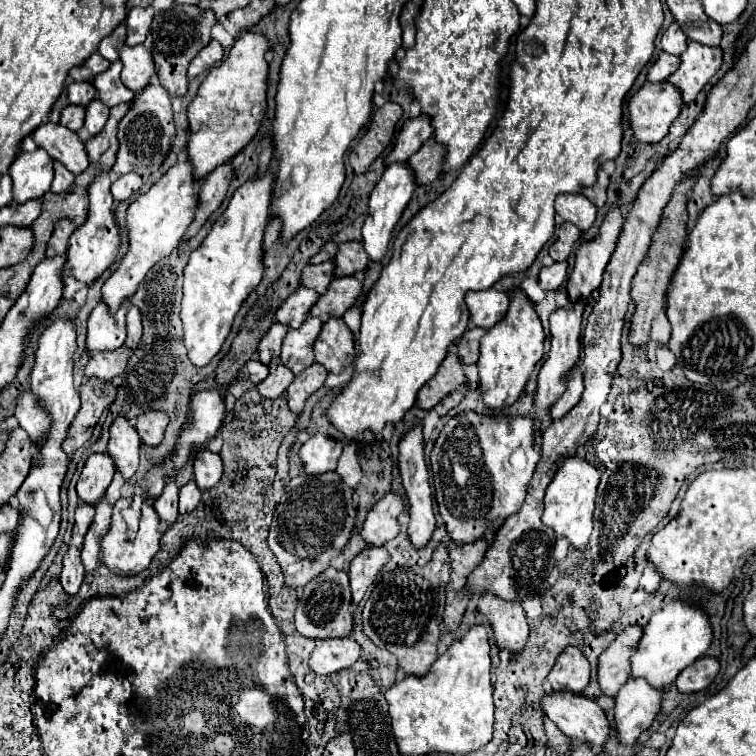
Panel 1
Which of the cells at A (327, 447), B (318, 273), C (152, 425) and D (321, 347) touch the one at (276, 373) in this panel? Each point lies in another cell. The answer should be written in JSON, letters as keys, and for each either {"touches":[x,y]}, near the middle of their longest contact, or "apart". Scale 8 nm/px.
{"A":"apart","B":"apart","C":"apart","D":"apart"}

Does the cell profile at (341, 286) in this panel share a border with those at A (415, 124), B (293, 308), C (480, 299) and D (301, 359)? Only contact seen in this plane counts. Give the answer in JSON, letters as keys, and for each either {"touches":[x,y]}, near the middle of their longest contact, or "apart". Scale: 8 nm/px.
{"A":"apart","B":{"touches":[313,304]},"C":"apart","D":{"touches":[317,317]}}

